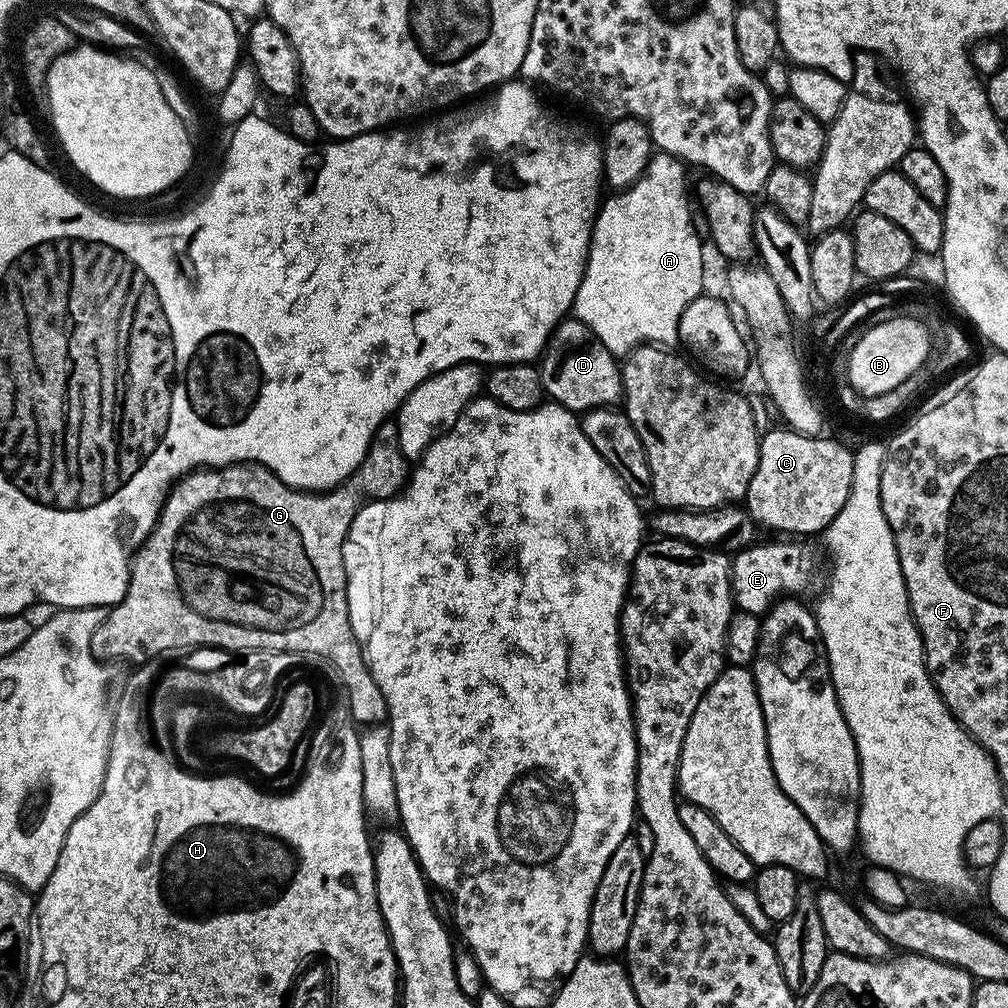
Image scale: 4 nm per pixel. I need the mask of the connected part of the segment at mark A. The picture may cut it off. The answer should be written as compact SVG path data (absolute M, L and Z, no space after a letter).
M657 151L648 161L646 170L630 185L630 187L617 191L612 197L601 203L600 211L596 213L596 221L592 227L592 245L588 247L588 264L584 268L584 277L580 283L582 289L582 304L584 300L584 313L582 319L586 326L612 351L613 356L623 358L634 348L642 344L657 346L675 345L680 338L680 319L682 310L690 306L697 296L705 291L704 288L704 248L700 245L700 236L696 233L696 224L692 221L692 212L688 209L688 196L690 200L690 180L686 173L684 161L662 151Z

